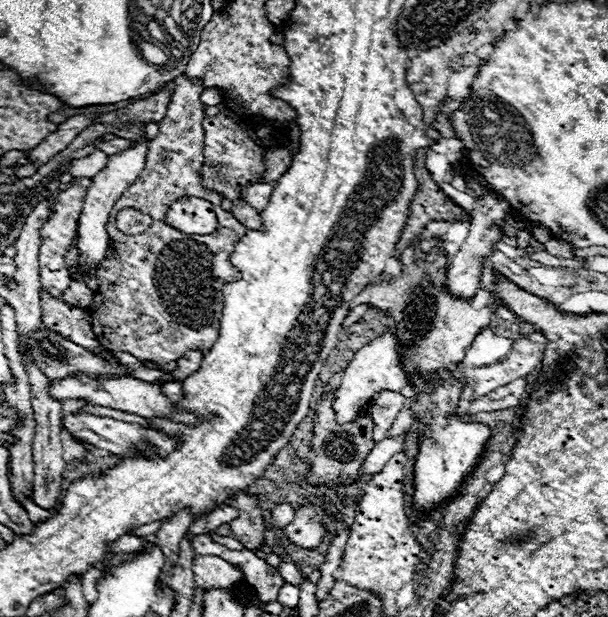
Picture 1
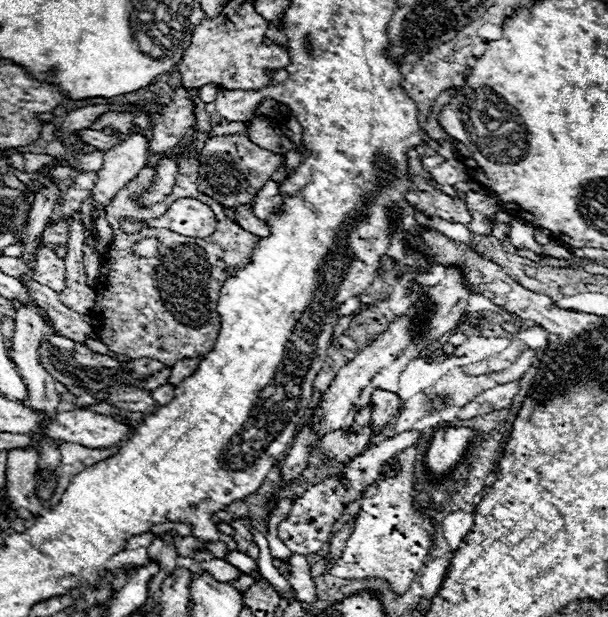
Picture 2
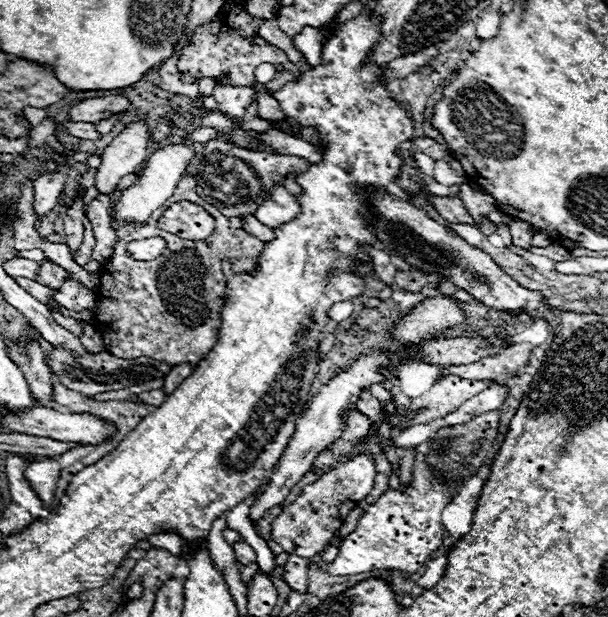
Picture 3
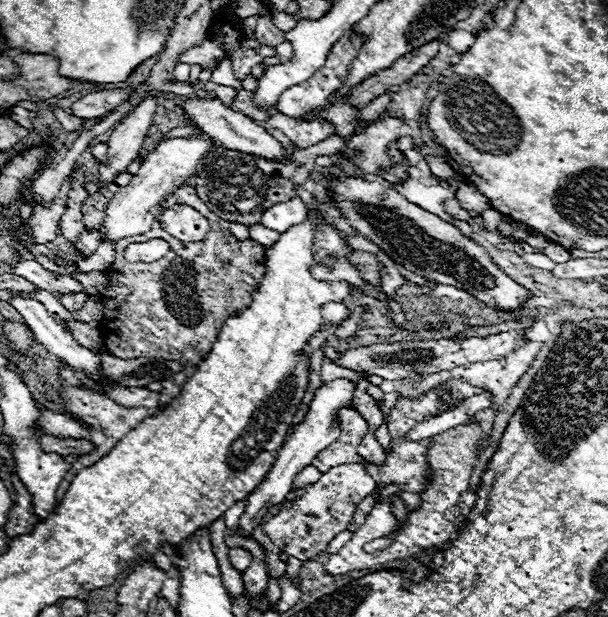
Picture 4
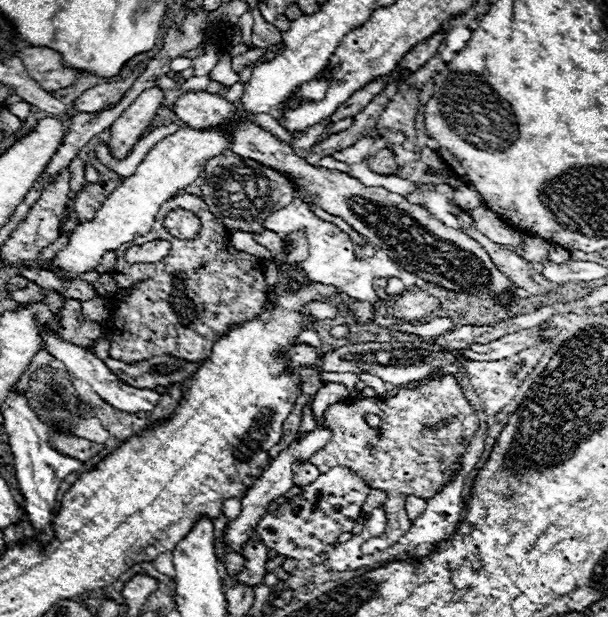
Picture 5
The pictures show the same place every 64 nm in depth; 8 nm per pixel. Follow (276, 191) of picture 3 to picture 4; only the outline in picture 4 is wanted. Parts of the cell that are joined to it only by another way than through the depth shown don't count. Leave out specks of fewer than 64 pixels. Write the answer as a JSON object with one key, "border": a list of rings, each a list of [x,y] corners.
{"border":[[[294,196],[288,202],[280,202],[268,210],[264,210],[260,222],[266,228],[272,228],[276,232],[284,232],[292,224],[300,224],[304,218],[306,218],[306,206],[298,196]]]}

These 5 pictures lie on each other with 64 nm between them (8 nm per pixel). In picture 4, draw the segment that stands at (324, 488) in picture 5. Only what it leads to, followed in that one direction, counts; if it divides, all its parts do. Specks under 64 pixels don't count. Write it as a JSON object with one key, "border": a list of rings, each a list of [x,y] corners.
{"border":[[[340,464],[320,476],[318,482],[308,484],[304,494],[292,502],[284,502],[280,512],[264,524],[268,538],[288,556],[298,560],[312,560],[326,550],[328,542],[344,532],[358,508],[358,502],[376,488],[376,482],[366,472],[364,464]]]}

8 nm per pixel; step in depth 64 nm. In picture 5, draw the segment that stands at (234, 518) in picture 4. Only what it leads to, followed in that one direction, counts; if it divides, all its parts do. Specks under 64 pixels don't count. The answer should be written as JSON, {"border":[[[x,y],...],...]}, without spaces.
{"border":[[[230,498],[230,500],[226,500],[224,502],[224,516],[226,516],[226,520],[228,522],[232,522],[234,520],[234,516],[240,512],[240,500],[238,498]]]}

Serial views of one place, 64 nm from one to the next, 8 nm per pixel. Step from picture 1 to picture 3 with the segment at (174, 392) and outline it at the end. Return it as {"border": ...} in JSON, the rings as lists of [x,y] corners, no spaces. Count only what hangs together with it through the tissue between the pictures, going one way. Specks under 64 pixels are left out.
{"border":[[[160,388],[160,390],[150,390],[150,392],[142,392],[138,394],[138,398],[144,402],[144,404],[150,404],[150,406],[160,406],[168,396],[166,392]]]}

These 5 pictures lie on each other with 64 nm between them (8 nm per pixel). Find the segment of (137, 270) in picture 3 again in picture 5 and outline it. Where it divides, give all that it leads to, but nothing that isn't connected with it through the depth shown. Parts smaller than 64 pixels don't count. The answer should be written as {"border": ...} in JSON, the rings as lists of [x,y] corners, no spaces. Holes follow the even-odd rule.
{"border":[[[194,194],[172,196],[164,202],[156,216],[152,230],[132,244],[122,244],[116,250],[114,280],[120,290],[126,290],[126,298],[112,310],[110,328],[104,332],[112,338],[110,356],[122,362],[138,362],[154,356],[176,356],[188,362],[206,360],[212,354],[214,342],[228,330],[230,324],[244,322],[260,312],[266,296],[264,262],[248,252],[240,252],[232,246],[226,226],[212,216],[202,198]],[[186,208],[202,220],[202,234],[196,240],[180,240],[170,236],[162,226],[168,210]],[[150,240],[168,240],[172,250],[168,256],[154,264],[128,264],[124,252],[132,244],[144,244]]]}

